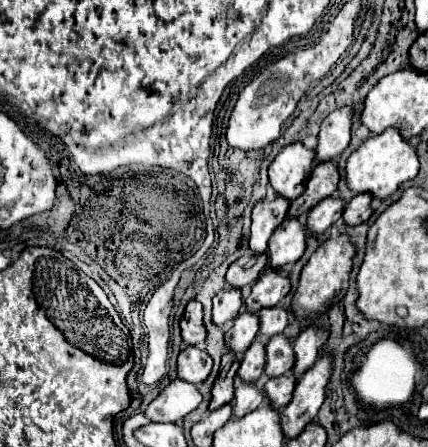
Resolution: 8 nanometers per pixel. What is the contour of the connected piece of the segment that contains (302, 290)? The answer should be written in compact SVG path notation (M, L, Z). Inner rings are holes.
M346 235L330 237L312 253L312 257L308 259L308 263L302 269L298 291L292 299L292 309L298 319L322 313L324 309L330 307L330 303L334 303L342 297L342 291L348 289L348 277L352 271L354 255L356 255L356 245Z

